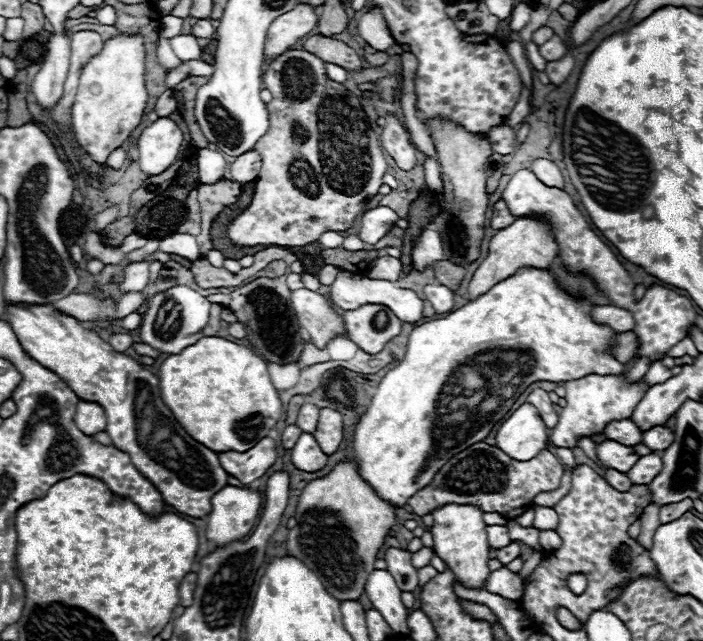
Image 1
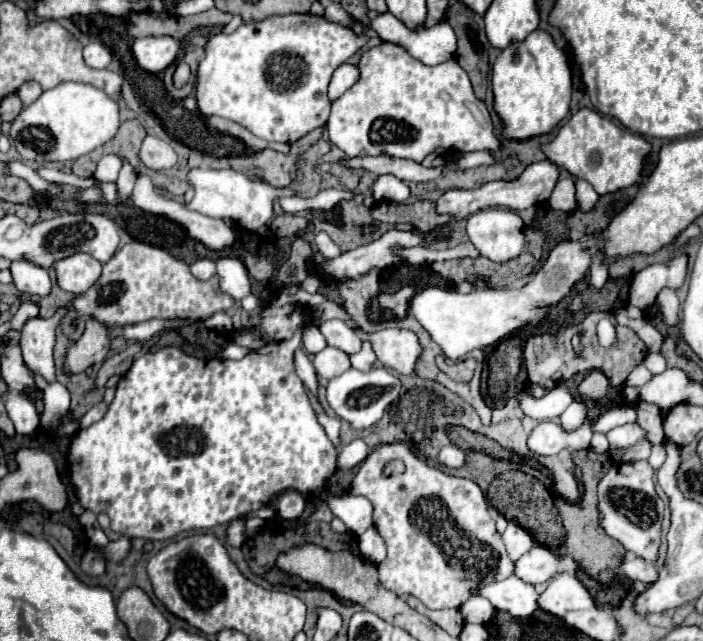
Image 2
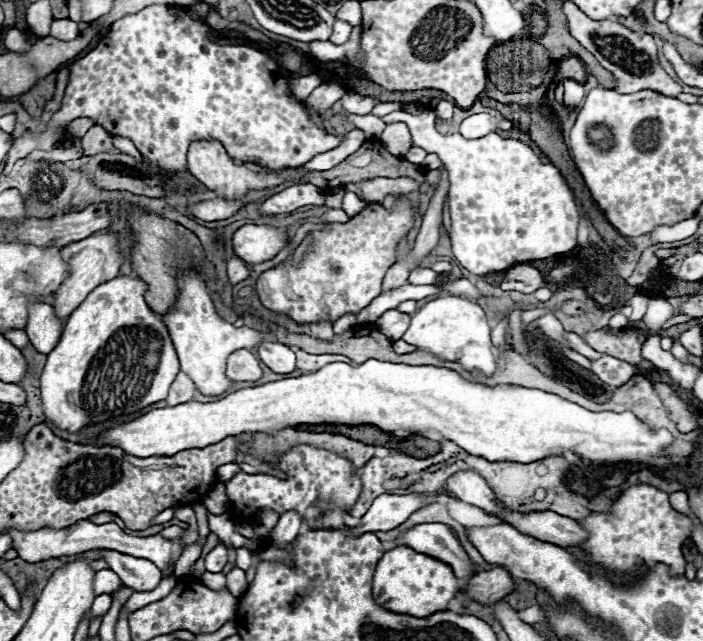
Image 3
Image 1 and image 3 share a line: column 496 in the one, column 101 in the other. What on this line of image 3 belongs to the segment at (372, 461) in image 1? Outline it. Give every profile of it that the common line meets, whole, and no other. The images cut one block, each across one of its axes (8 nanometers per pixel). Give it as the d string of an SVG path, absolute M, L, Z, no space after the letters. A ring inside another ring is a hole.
M116 276L96 286L70 314L62 338L48 354L48 362L40 376L44 414L60 430L78 432L88 424L100 424L122 414L132 414L168 396L168 388L174 382L180 364L166 324L158 318L156 312L148 308L144 300L146 290L146 282L138 276Z

